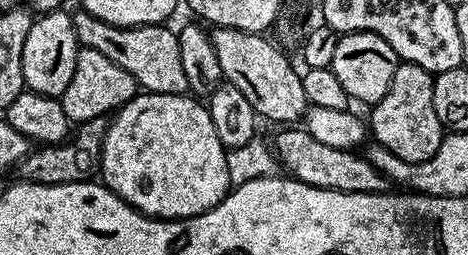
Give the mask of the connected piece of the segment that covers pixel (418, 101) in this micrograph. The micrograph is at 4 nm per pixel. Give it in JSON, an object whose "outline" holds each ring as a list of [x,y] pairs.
{"outline":[[[400,63],[385,98],[378,100],[370,112],[369,132],[374,143],[397,154],[397,158],[405,158],[405,162],[425,162],[437,154],[445,130],[437,118],[437,110],[433,110],[432,73],[421,66]]]}

